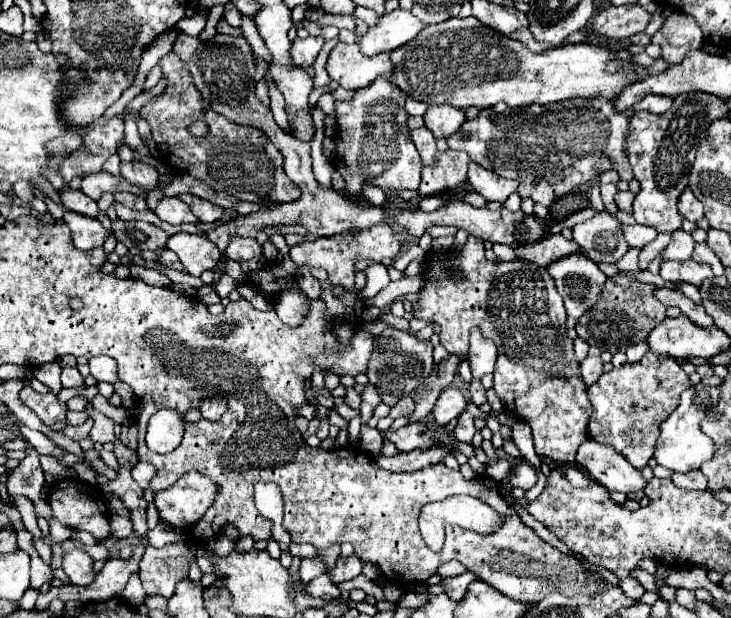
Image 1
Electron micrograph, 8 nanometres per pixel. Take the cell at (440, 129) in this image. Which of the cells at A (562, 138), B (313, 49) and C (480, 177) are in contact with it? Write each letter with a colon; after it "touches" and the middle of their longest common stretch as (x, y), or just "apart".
A: touches (457, 130)
B: apart
C: apart

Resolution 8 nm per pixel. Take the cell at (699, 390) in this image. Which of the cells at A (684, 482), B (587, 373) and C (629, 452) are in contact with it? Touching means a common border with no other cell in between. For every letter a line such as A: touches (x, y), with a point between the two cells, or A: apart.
A: touches (686, 471)
B: apart
C: touches (667, 418)

